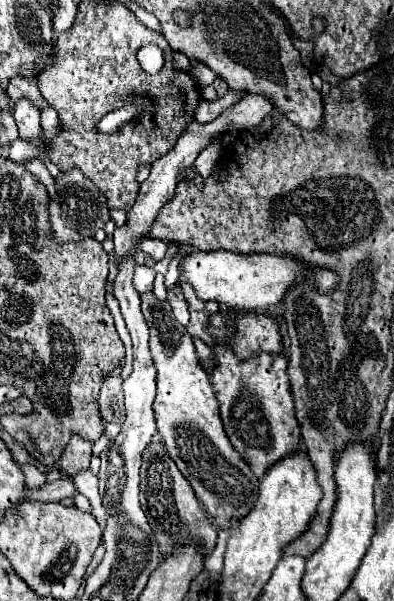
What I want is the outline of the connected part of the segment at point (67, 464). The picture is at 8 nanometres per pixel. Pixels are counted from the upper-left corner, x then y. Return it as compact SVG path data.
M72 436L70 442L66 444L56 468L60 472L76 476L78 472L82 472L90 466L90 456L92 456L92 444L80 436Z

